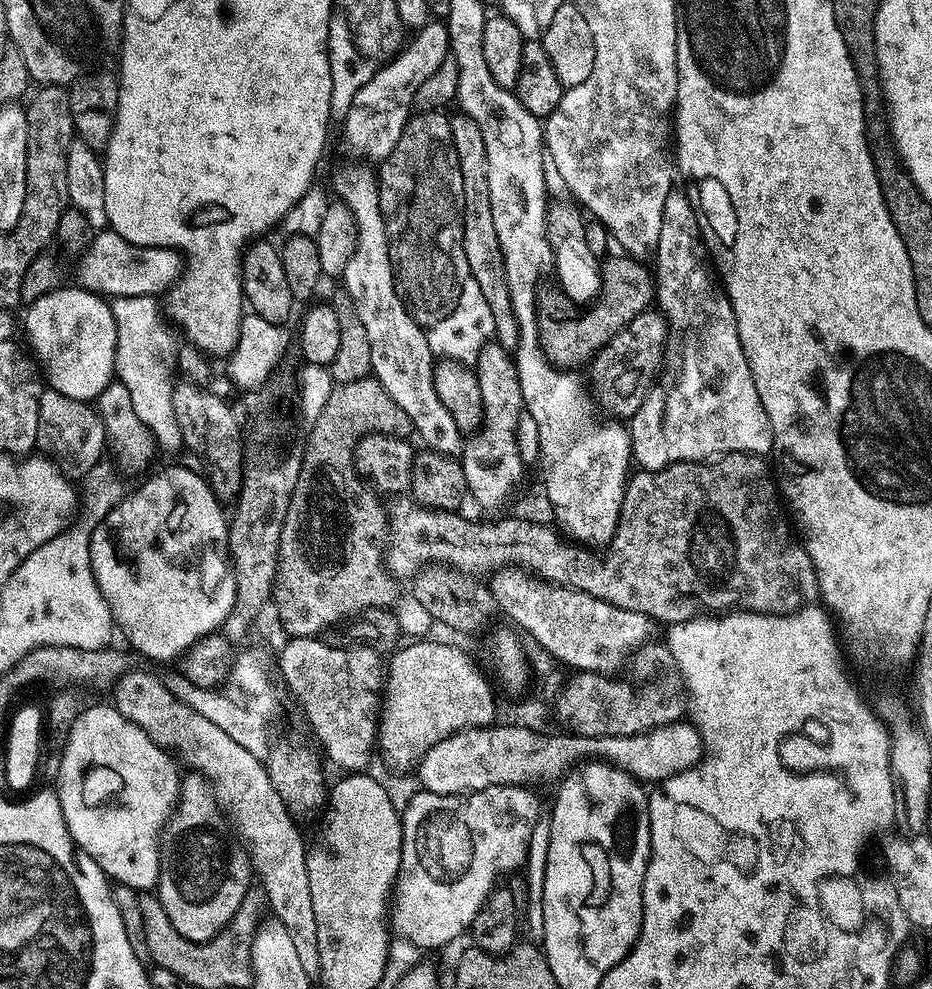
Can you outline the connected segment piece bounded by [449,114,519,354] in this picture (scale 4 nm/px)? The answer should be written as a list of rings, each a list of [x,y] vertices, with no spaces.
[[[456,114],[451,117],[449,124],[458,165],[461,166],[462,191],[465,195],[462,250],[467,257],[472,279],[478,282],[478,290],[482,290],[486,306],[490,306],[495,343],[512,354],[518,346],[519,322],[514,314],[514,302],[510,302],[510,286],[506,284],[506,262],[502,262],[502,246],[498,246],[498,233],[494,231],[494,209],[490,206],[490,174],[486,174],[486,142],[482,142],[482,130],[478,130],[478,122],[474,122],[474,118]]]

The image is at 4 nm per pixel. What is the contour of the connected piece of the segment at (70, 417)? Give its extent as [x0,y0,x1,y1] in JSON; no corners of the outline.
[37,390,106,478]

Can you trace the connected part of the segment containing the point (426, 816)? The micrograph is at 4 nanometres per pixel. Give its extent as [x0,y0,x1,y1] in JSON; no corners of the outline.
[390,784,542,950]

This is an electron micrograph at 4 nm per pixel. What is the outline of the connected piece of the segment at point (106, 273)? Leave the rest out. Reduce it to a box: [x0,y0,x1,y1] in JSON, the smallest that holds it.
[78,230,186,298]

